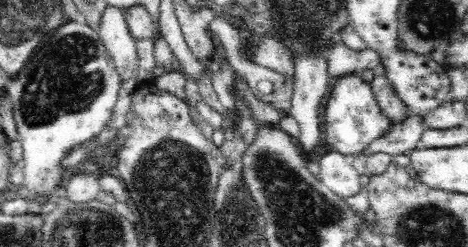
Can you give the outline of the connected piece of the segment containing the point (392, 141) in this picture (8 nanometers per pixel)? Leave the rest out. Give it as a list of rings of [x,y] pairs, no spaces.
[[[409,113],[403,121],[396,121],[388,134],[372,140],[360,156],[365,158],[375,152],[384,152],[395,156],[396,154],[408,154],[409,151],[421,147],[421,136],[424,132],[422,128],[423,115],[418,113]]]

